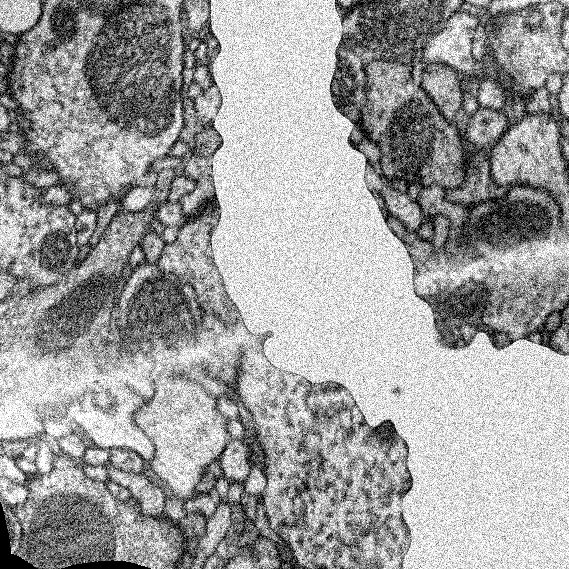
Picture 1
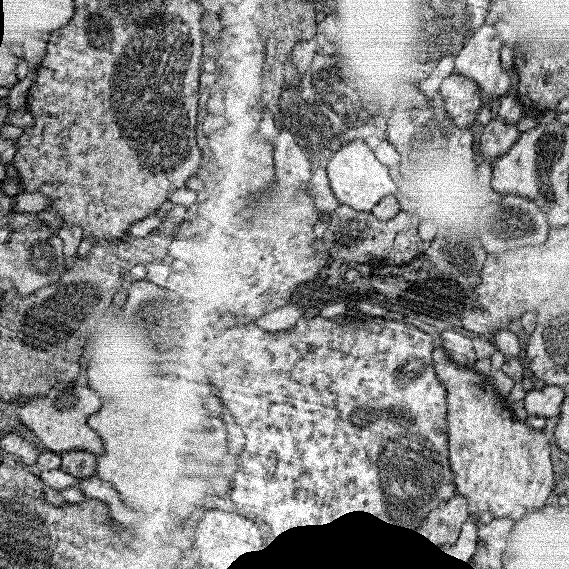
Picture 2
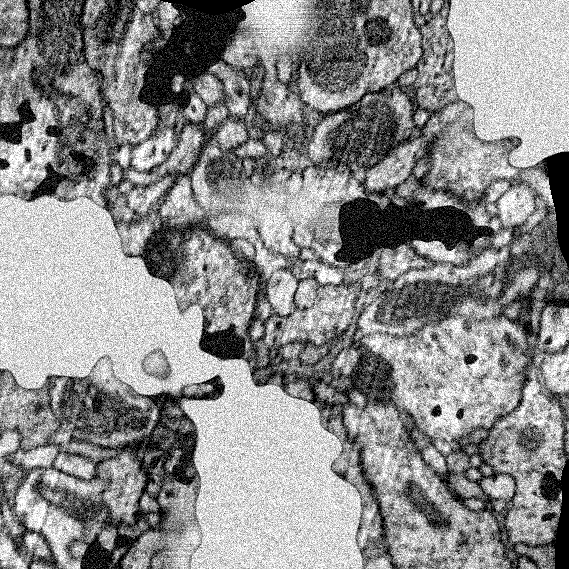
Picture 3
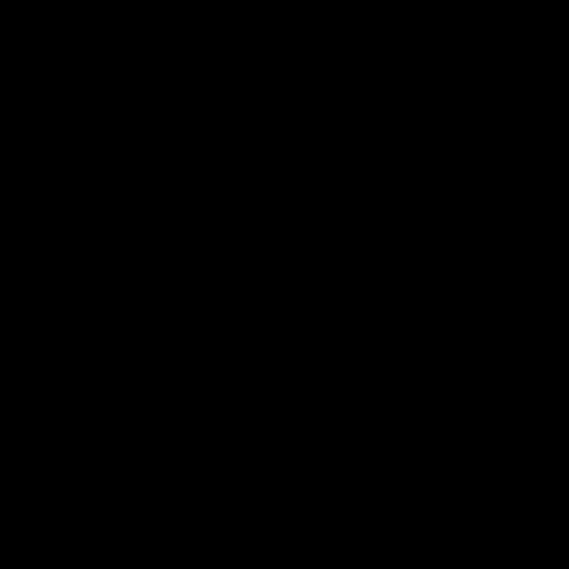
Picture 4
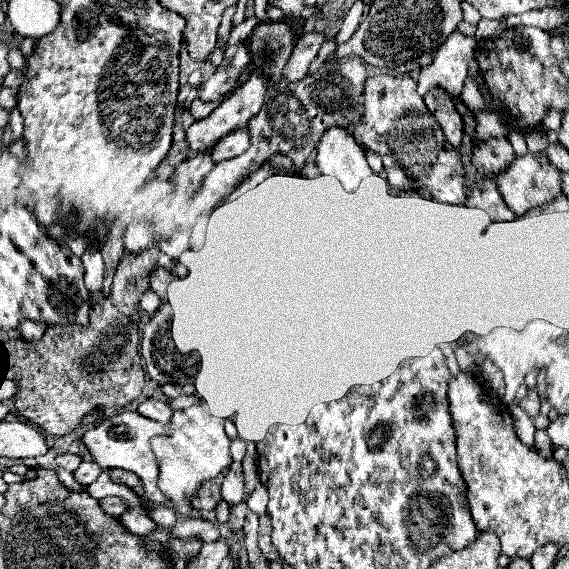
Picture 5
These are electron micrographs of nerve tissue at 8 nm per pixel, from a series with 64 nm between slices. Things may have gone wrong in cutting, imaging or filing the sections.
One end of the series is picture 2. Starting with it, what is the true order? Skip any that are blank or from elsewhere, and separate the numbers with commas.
2, 1, 5, 3

